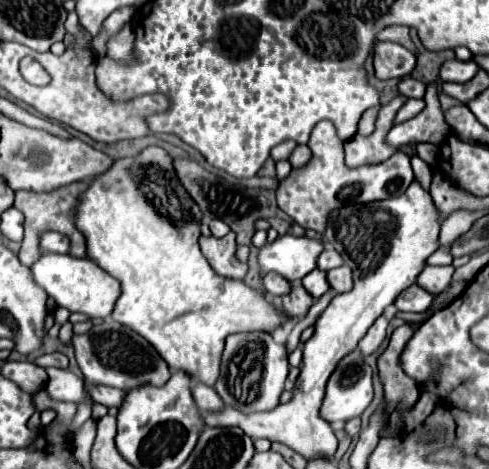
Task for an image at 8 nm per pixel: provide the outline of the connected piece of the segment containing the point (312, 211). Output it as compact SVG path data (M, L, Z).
M323 120L313 128L307 146L311 148L313 156L309 158L305 166L293 168L287 178L279 180L275 196L277 196L277 206L283 212L287 212L295 220L295 224L303 228L311 228L319 234L325 232L327 216L333 210L345 204L367 204L367 202L383 200L395 194L399 196L413 182L409 156L403 154L401 150L397 150L389 160L381 164L365 164L361 168L347 168L344 160L344 143L337 136L329 120Z

